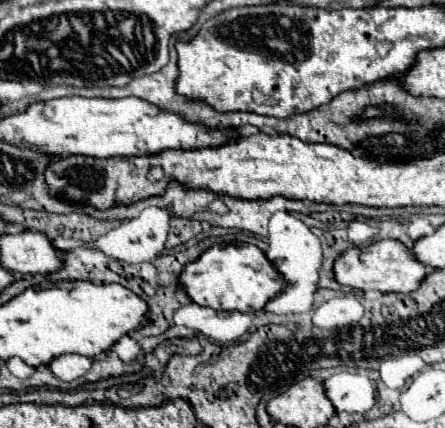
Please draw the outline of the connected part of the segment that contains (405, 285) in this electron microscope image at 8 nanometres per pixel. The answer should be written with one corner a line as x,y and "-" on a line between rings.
385,239
373,245
347,249
343,257
335,261
333,271
335,271
335,279
341,285
363,289
363,291
377,289
383,293
411,293
427,277
427,265
415,259
413,249
409,249
405,243
395,241
395,239

